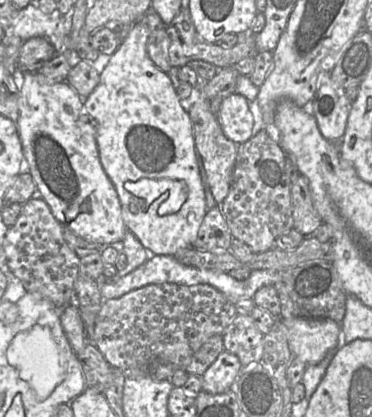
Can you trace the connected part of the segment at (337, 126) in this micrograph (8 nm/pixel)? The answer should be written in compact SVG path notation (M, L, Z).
M325 74L308 110L315 117L322 136L338 144L346 130L350 106L346 90L332 80L331 74Z

